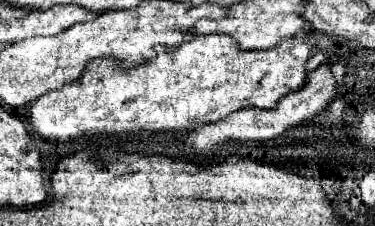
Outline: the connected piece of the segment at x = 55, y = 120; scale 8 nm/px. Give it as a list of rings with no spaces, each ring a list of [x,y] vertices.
[[[200,35],[200,37],[192,37],[190,41],[186,41],[184,45],[176,45],[176,49],[158,49],[156,57],[152,57],[152,61],[144,61],[140,65],[134,65],[130,69],[122,69],[122,61],[112,61],[110,57],[100,57],[100,61],[92,61],[92,65],[88,65],[88,69],[84,69],[84,73],[80,75],[80,79],[64,85],[62,89],[56,91],[48,91],[42,97],[38,97],[36,101],[30,103],[30,123],[32,127],[44,137],[44,139],[54,139],[54,141],[70,141],[74,137],[86,135],[86,133],[130,133],[130,131],[164,131],[164,129],[198,129],[204,123],[216,123],[224,117],[228,117],[234,111],[246,109],[246,107],[260,107],[260,109],[274,109],[280,101],[280,97],[284,97],[290,91],[296,91],[304,85],[306,79],[306,71],[304,71],[304,63],[310,57],[310,47],[304,39],[300,37],[292,37],[288,41],[280,41],[278,47],[266,49],[266,51],[240,51],[236,49],[236,43],[232,41],[230,35]]]

